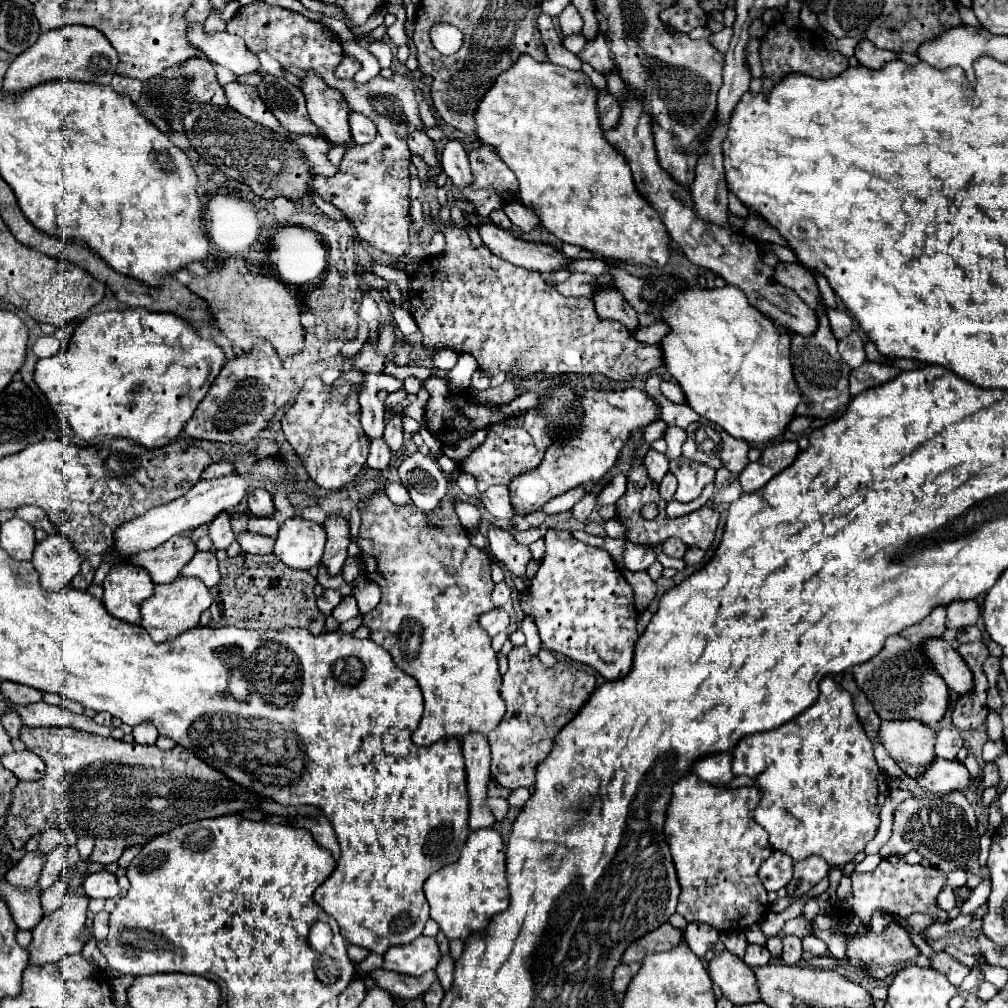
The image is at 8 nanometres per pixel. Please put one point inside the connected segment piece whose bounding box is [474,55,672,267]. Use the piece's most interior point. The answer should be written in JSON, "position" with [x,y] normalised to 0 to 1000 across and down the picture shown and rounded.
{"position":[539,118]}

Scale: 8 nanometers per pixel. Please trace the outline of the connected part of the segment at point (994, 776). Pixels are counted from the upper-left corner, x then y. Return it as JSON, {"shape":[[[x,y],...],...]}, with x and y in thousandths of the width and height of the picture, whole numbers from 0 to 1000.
{"shape":[[[978,757],[976,763],[974,763],[974,777],[972,777],[972,785],[978,783],[978,781],[984,781],[984,779],[990,779],[992,777],[992,767],[990,767],[990,761],[988,757]]]}

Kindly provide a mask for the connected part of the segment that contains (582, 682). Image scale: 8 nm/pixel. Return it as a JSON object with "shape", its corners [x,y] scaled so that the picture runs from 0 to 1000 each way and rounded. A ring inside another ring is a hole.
{"shape":[[[520,640],[510,642],[504,650],[504,666],[496,680],[496,689],[502,695],[502,709],[492,725],[484,727],[488,741],[488,773],[508,785],[514,781],[528,781],[532,757],[544,749],[552,727],[571,711],[589,682],[589,670],[571,664],[567,658],[554,656],[550,662],[542,662],[532,650],[526,650]]]}

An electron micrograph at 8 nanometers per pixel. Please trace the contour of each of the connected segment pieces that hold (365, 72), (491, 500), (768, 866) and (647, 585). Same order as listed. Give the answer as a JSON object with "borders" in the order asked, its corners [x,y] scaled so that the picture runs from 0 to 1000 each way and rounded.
{"borders":[[[[343,41],[343,43],[339,43],[339,47],[341,47],[341,51],[345,51],[347,55],[351,55],[351,57],[359,63],[359,68],[351,74],[351,80],[353,80],[353,82],[363,82],[363,80],[371,78],[371,76],[377,72],[377,63],[375,63],[375,59],[373,59],[365,49],[361,49],[357,43],[353,43],[353,41]]],[[[496,481],[496,483],[486,483],[480,491],[478,491],[478,499],[480,503],[494,515],[504,515],[508,517],[510,513],[522,513],[524,509],[512,509],[512,505],[508,503],[508,497],[506,497],[506,487],[504,483]]],[[[768,844],[754,860],[752,870],[760,880],[760,884],[774,884],[776,880],[780,880],[780,876],[784,876],[786,860],[788,854],[784,848],[778,848],[776,844]]],[[[617,566],[619,574],[627,580],[629,586],[629,600],[633,606],[643,604],[645,596],[651,590],[651,578],[645,574],[645,570],[641,566]]]]}

